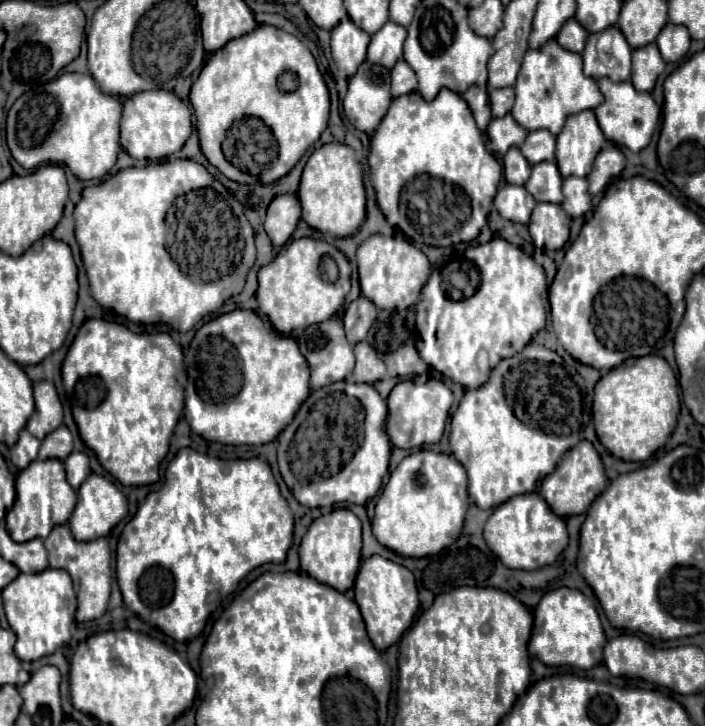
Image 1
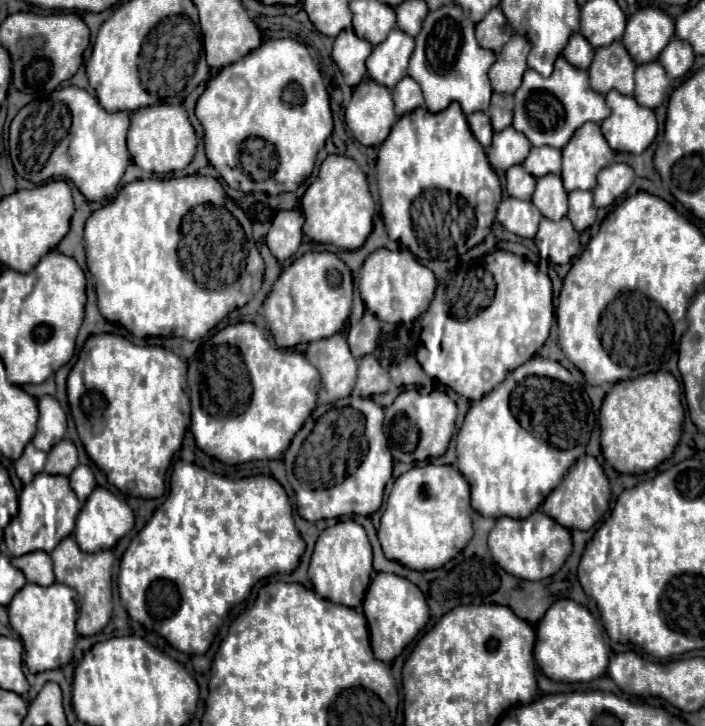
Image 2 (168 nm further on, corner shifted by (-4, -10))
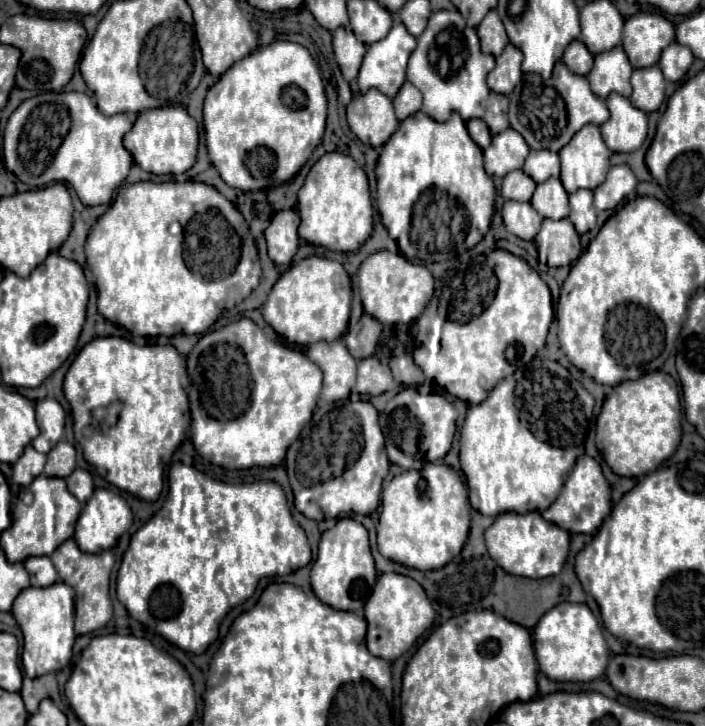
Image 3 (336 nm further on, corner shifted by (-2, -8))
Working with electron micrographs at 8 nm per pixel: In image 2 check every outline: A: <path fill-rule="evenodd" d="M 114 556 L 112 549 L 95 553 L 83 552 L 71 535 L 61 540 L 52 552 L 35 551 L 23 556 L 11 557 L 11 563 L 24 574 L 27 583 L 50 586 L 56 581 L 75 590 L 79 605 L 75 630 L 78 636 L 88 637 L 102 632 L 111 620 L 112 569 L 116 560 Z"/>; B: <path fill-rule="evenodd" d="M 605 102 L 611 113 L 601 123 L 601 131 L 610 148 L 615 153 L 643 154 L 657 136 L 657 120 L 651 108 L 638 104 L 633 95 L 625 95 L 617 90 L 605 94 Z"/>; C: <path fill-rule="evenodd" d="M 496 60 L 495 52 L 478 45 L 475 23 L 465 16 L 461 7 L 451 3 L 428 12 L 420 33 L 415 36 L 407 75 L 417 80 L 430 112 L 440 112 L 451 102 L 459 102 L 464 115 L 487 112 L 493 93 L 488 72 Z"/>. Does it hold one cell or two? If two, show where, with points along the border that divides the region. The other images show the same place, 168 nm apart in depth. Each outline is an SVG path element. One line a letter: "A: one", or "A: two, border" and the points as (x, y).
A: two, border (49, 553), (52, 567), (55, 580)
B: one
C: one

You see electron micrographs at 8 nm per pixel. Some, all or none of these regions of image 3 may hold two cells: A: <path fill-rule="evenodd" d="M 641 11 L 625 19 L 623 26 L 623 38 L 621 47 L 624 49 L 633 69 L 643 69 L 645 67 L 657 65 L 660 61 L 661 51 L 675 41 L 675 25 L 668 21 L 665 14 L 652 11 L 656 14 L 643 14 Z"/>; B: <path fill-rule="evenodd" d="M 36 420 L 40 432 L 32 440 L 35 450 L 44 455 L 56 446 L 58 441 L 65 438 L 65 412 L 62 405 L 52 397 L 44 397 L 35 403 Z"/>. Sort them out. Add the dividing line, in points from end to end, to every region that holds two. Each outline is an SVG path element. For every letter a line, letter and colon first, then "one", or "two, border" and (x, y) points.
A: one
B: one

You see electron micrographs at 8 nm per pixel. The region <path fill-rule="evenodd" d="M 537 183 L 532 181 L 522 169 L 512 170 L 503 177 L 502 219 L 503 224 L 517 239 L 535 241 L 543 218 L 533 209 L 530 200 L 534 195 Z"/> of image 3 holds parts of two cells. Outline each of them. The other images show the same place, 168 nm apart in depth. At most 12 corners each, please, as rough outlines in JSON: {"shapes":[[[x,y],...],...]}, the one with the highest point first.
{"shapes":[[[522,169],[503,177],[502,200],[528,202],[537,183]],[[502,200],[503,224],[535,241],[543,218],[532,204]]]}

